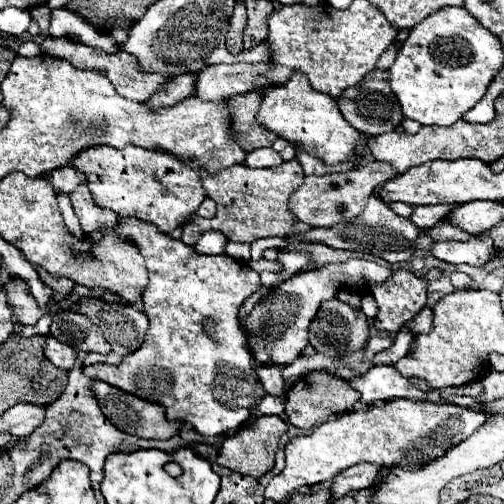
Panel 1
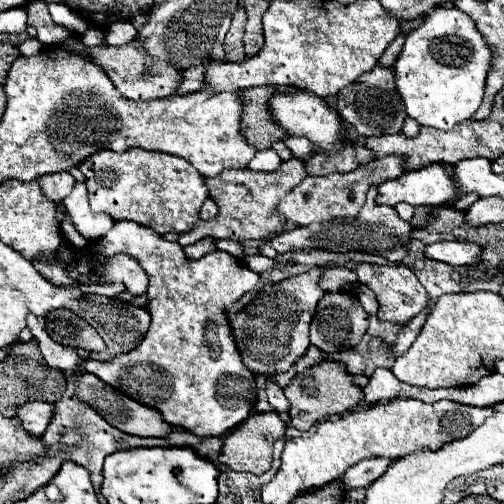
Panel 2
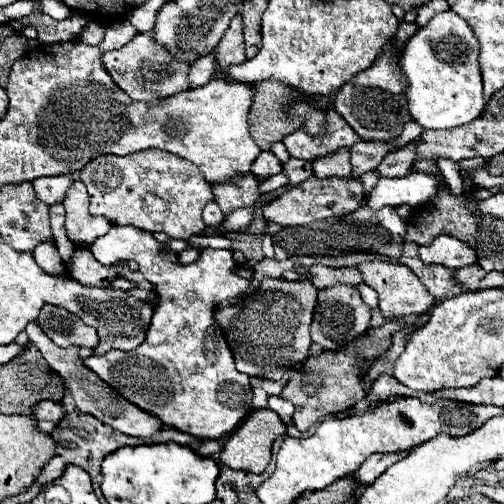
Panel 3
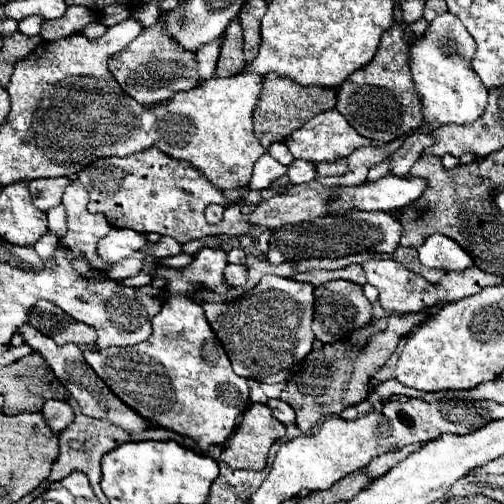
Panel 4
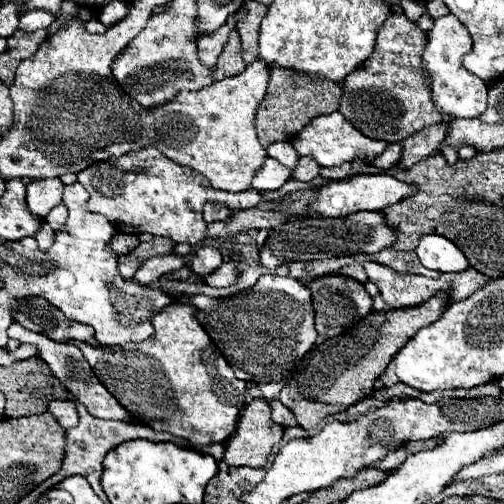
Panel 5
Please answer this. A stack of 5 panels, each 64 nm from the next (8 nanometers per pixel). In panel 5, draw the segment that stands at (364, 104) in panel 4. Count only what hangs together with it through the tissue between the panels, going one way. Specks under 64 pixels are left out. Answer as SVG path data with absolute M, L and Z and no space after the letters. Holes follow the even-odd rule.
M392 12L378 30L372 56L344 78L340 114L362 134L388 144L406 140L428 124L442 122L442 112L432 102L428 76L424 74L424 46L426 34L404 14Z

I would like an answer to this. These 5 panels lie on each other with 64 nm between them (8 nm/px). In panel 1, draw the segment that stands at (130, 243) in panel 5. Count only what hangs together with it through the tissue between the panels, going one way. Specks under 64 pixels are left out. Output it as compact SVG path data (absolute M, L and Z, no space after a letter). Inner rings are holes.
M120 218L116 234L118 238L126 238L136 244L146 260L150 284L144 290L144 312L150 320L150 328L142 346L124 356L120 364L92 364L84 366L82 372L88 378L100 378L102 382L108 382L110 386L116 386L142 400L162 404L168 420L188 422L202 436L218 436L240 428L266 394L254 370L244 330L238 322L238 308L252 292L260 290L260 276L246 262L242 264L225 253L218 256L198 254L192 246L172 240L170 236L156 232L152 224L144 224L140 220Z

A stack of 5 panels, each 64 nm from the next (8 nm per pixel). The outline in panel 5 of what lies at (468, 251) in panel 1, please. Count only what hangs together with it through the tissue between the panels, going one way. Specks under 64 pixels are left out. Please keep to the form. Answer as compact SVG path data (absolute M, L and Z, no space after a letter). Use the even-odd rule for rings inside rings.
M440 234L422 236L416 254L426 268L438 272L464 272L470 266L466 256Z

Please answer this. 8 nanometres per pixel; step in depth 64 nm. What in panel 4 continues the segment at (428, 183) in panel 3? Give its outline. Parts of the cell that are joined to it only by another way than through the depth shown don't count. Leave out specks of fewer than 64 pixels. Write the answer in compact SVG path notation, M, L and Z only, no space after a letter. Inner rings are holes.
M382 176L374 182L364 182L358 186L342 186L336 200L328 202L330 214L342 214L348 210L384 210L394 212L412 200L416 200L426 190L426 180L422 178L398 178Z

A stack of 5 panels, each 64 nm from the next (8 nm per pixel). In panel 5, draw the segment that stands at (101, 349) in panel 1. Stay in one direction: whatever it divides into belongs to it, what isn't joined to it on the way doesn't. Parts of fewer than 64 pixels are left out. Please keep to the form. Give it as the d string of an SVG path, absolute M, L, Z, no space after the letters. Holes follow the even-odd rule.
M40 296L22 300L22 306L14 310L14 322L54 342L70 342L70 340L86 342L90 336L94 336L88 324L66 318L56 306L52 306L48 300Z

